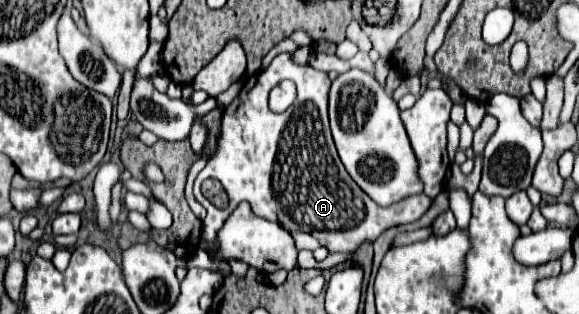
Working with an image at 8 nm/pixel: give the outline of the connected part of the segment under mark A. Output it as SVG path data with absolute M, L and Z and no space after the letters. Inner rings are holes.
M280 53L266 69L248 77L246 87L224 109L216 153L194 181L194 197L208 211L202 221L204 243L218 241L218 231L242 201L250 203L254 215L276 221L290 231L296 249L314 251L316 247L326 247L330 253L352 253L362 241L374 241L388 227L412 223L426 213L432 199L424 193L410 195L390 207L380 207L346 173L328 125L330 83L326 73L310 65L292 63L288 53ZM284 79L294 81L298 93L284 113L274 113L268 107L268 93ZM208 177L222 183L230 197L228 209L216 209L200 193L200 183Z

